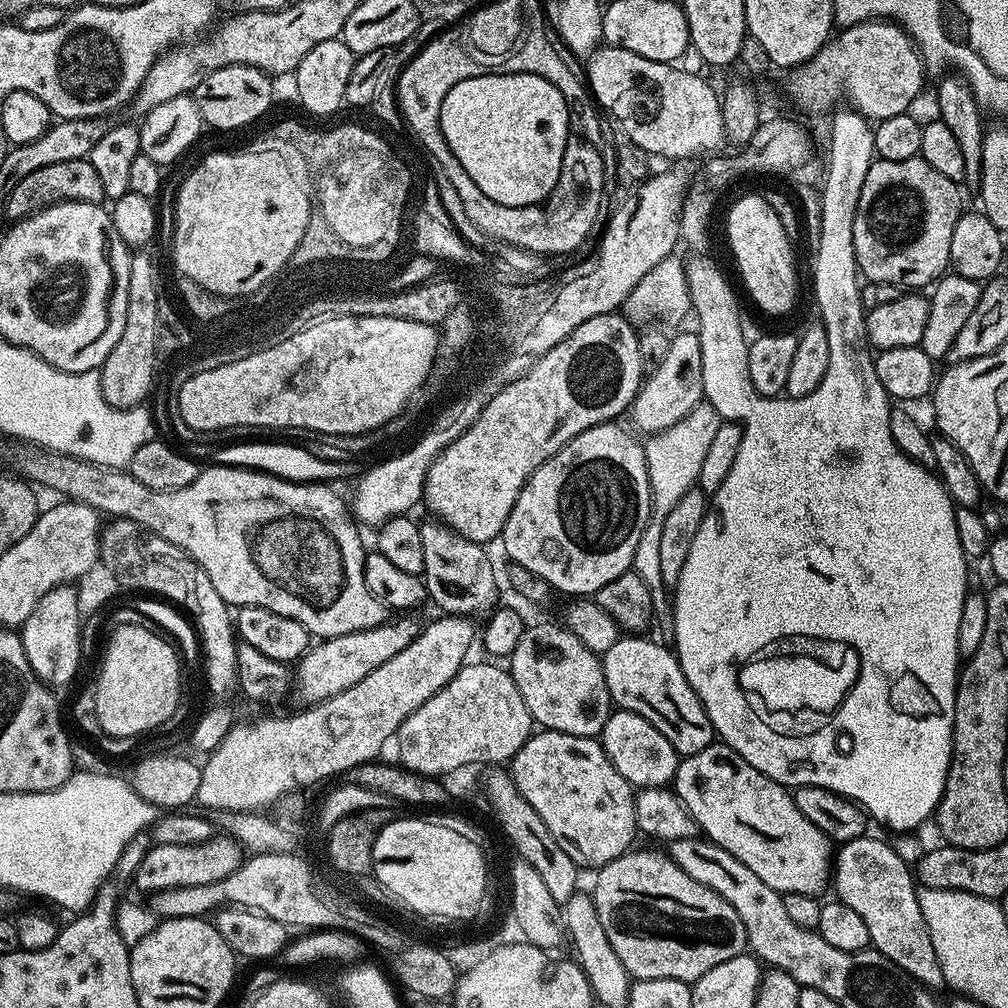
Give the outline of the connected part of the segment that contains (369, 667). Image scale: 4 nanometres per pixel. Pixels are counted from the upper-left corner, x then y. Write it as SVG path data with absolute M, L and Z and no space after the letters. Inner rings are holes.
M389 619L373 628L363 628L341 636L329 636L323 642L313 643L299 659L298 667L300 669L297 670L296 674L294 672L295 679L296 676L300 679L301 690L308 696L316 696L312 698L317 701L328 700L334 694L342 694L350 686L362 682L362 678L366 678L366 674L378 670L378 666L382 666L382 662L390 662L390 658L394 658L394 654L406 650L406 646L410 646L410 642L414 642L419 636L421 625L415 624L412 620L391 620Z

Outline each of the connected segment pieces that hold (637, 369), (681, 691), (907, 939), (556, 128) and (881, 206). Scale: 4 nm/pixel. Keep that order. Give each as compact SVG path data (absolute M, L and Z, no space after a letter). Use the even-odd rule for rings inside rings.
M620 314L599 316L598 318L590 318L586 322L582 322L582 326L578 326L578 330L574 330L565 340L558 342L558 346L554 346L554 350L550 350L546 355L535 361L527 372L508 382L508 385L497 396L493 395L488 403L484 405L484 409L480 411L478 419L433 462L428 471L428 476L424 480L423 503L425 505L428 503L437 512L433 513L443 523L447 524L449 528L453 528L458 534L465 536L467 540L472 540L476 544L487 545L489 543L488 540L494 539L495 536L497 539L503 533L506 518L510 514L510 510L514 510L514 502L518 498L520 491L524 489L524 483L534 474L534 470L542 467L555 452L562 450L562 446L570 443L575 436L582 434L582 430L590 430L599 424L615 421L617 418L620 418L616 416L622 415L623 412L625 415L632 407L632 400L641 386L642 377L645 375L645 372L646 369L639 354L639 335L637 329L632 329L620 317Z
M624 634L602 654L604 677L608 693L617 709L633 712L646 718L674 746L681 757L692 756L698 750L706 750L714 742L712 723L694 694L690 682L676 661L676 653L671 647L663 648L652 640L643 640L640 634ZM631 668L640 668L640 681L636 684L636 672Z
M865 834L856 840L846 840L839 845L840 853L834 856L835 899L850 906L866 922L870 930L871 947L880 952L885 961L896 965L904 964L901 973L911 976L916 981L919 976L926 976L925 985L944 984L944 975L940 970L938 954L934 954L934 942L926 930L922 910L916 897L917 881L913 869L884 840L875 840L872 834Z
M493 72L491 76L475 76L458 82L458 86L451 88L442 102L440 129L454 154L454 158L458 158L458 162L462 162L462 170L466 170L466 174L470 174L470 178L474 178L474 186L478 186L478 190L482 190L482 194L486 194L486 198L494 198L494 202L507 208L521 208L522 206L539 204L548 199L548 195L552 193L560 177L562 154L570 139L568 112L563 96L558 89L555 89L550 82L546 82L544 78L540 78L537 73Z
M920 155L906 158L906 162L873 159L854 214L854 250L861 277L895 284L900 290L924 290L945 275L950 238L954 238L954 226L962 214L960 188Z

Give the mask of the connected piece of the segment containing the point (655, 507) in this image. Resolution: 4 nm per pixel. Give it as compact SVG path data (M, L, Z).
M702 402L682 418L682 422L674 422L666 430L647 437L644 444L644 457L648 463L648 481L652 495L652 509L648 515L648 525L642 530L642 538L638 542L638 550L632 559L632 568L636 570L655 570L658 566L658 541L662 534L662 526L666 523L666 514L674 510L678 498L693 487L698 478L700 463L706 458L710 442L718 426L722 423L720 416L707 402Z

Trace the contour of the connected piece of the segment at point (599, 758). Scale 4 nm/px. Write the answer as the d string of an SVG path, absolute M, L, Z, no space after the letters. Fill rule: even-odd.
M537 731L512 757L510 775L516 783L518 795L526 798L530 806L546 822L546 830L562 846L562 850L571 852L572 861L581 869L599 870L603 864L609 864L614 858L629 851L632 839L638 836L634 818L634 789L604 754L603 743L590 736L571 736L561 732Z

